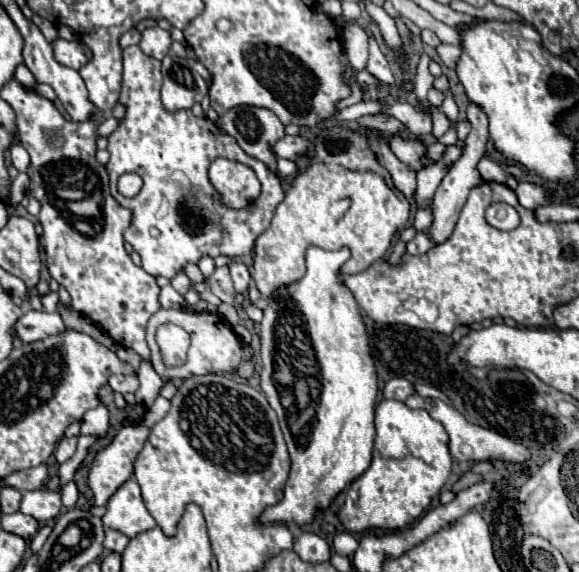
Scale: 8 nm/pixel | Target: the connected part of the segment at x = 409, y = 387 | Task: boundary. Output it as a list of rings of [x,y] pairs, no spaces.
[[[391,378],[391,380],[385,384],[385,388],[383,388],[383,396],[385,396],[385,398],[391,398],[391,400],[401,400],[401,402],[405,402],[407,396],[411,396],[411,394],[415,394],[413,384],[407,382],[405,378]]]

